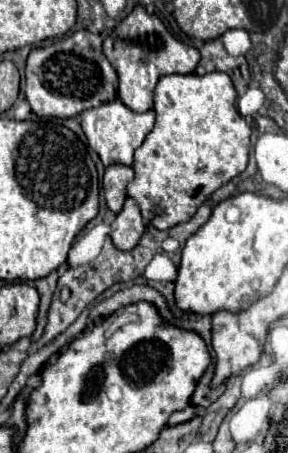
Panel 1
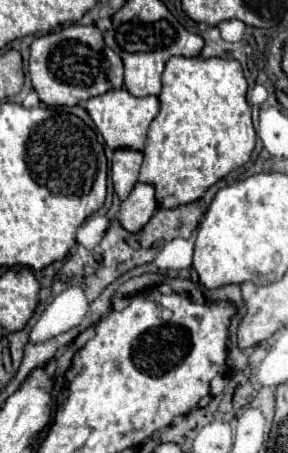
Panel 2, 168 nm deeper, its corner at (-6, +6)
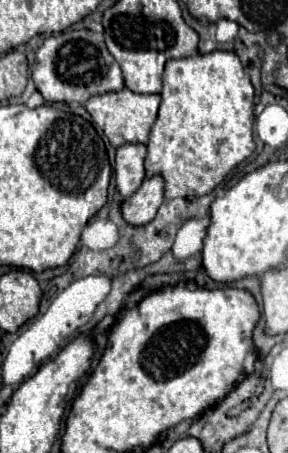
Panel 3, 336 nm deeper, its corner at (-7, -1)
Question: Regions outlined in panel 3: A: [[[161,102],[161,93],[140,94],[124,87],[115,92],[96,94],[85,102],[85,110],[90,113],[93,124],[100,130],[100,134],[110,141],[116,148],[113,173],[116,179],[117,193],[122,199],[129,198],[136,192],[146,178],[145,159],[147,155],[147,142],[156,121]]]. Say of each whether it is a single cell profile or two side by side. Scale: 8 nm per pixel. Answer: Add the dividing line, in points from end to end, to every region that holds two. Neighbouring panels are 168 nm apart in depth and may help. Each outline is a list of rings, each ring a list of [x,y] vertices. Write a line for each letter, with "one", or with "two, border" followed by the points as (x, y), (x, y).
A: two, border (146, 145), (141, 142), (124, 143), (116, 149)

